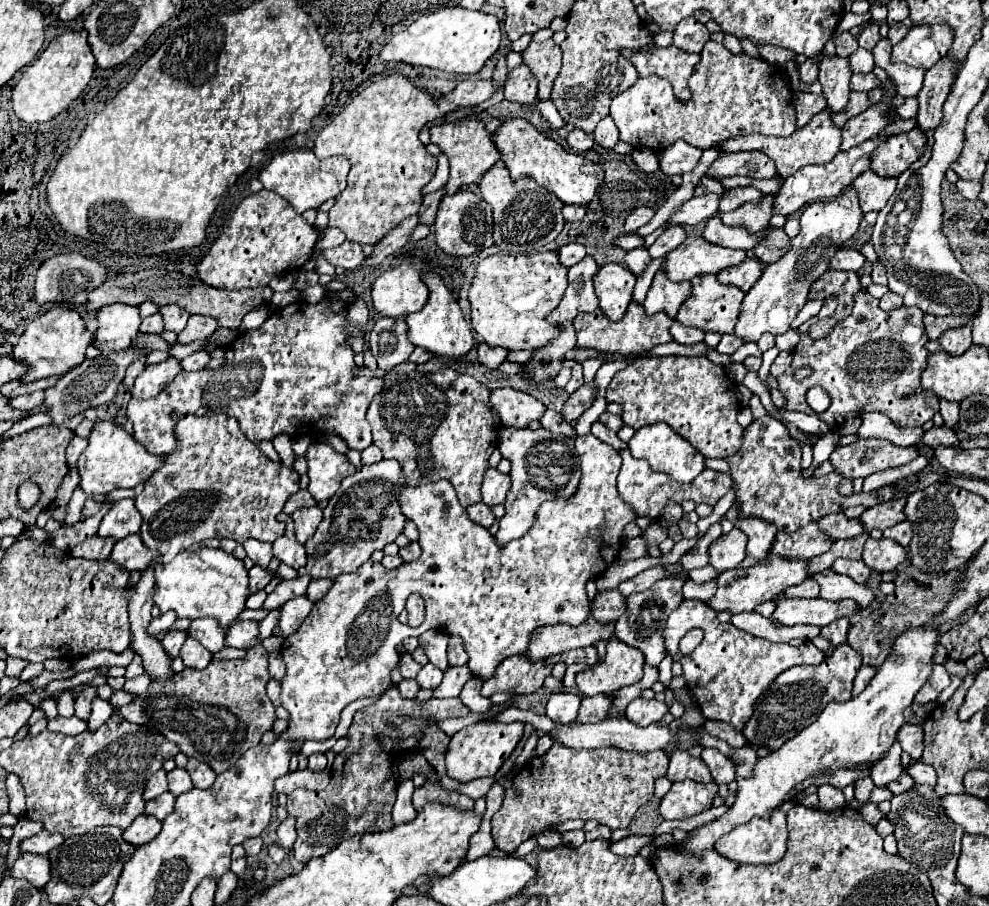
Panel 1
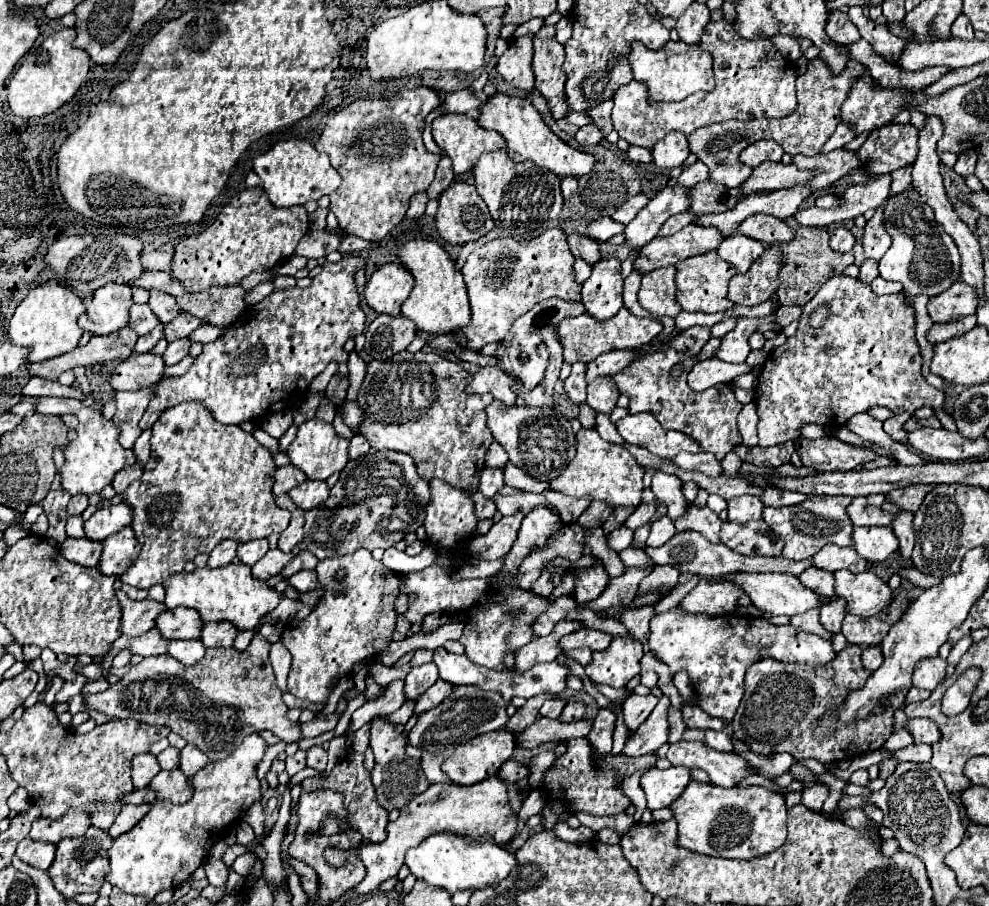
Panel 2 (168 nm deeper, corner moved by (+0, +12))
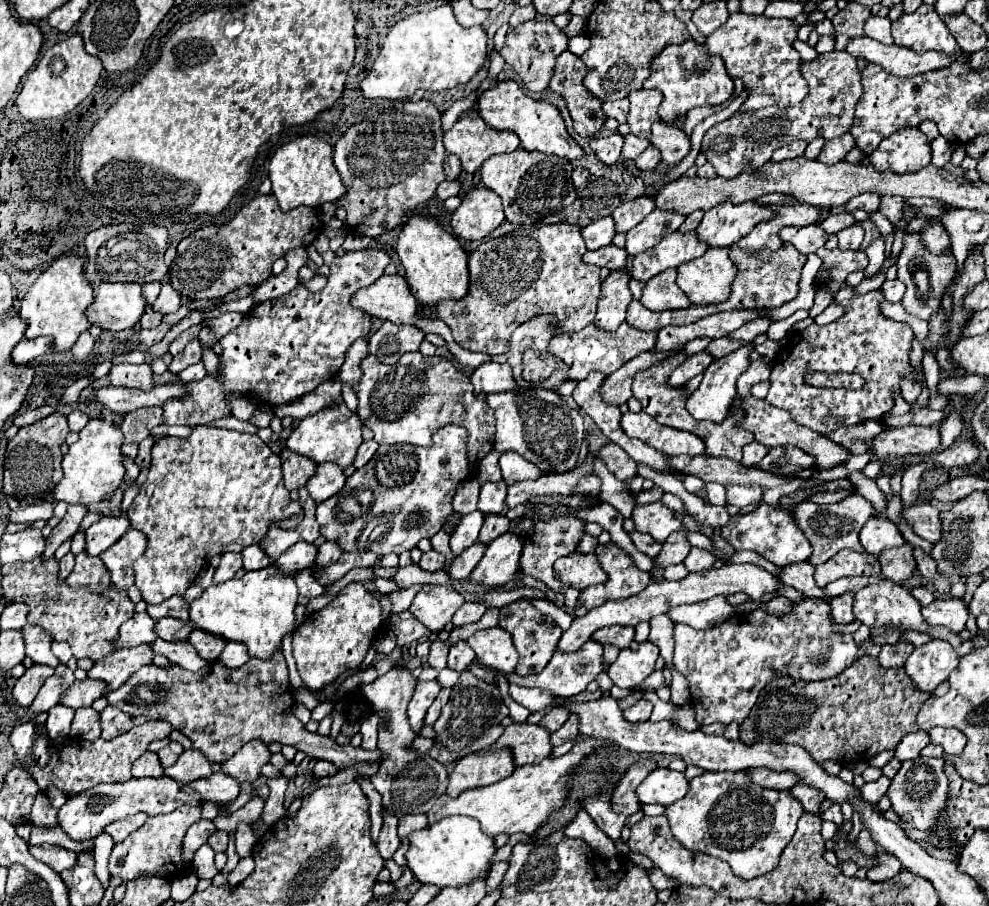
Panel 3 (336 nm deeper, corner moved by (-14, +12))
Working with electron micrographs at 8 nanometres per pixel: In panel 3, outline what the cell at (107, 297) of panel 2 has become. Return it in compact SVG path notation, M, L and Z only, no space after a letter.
M101 283L95 301L87 309L91 325L109 331L133 329L145 309L139 283Z

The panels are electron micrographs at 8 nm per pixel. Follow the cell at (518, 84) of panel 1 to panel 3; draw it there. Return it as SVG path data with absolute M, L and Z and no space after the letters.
M527 21L519 25L517 29L507 31L505 47L501 49L501 55L505 57L507 65L515 69L523 81L523 85L529 91L545 91L549 87L549 79L555 67L555 59L567 49L567 37L565 33L555 27L551 21Z

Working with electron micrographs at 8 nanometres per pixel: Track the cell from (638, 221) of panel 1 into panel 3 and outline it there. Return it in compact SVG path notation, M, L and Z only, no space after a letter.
M643 195L643 197L629 201L629 203L619 205L611 215L615 219L615 229L627 233L635 225L639 225L653 209L655 209L655 199L649 195Z

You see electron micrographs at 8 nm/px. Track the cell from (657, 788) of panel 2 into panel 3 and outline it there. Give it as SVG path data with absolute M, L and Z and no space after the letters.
M659 767L637 787L637 797L639 803L659 803L669 807L671 803L681 799L687 791L689 791L689 781L685 773Z

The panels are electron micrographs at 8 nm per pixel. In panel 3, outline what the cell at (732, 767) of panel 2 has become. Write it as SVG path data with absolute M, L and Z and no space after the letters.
M747 769L745 771L751 781L759 787L765 787L765 789L791 789L795 783L799 783L799 777L795 777L793 773L779 773L779 771L773 771L773 769Z

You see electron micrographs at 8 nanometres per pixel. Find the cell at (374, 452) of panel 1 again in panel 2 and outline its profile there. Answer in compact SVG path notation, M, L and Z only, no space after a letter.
M355 433L355 437L349 441L349 459L357 459L367 451L369 451L369 441L365 441L365 437Z

